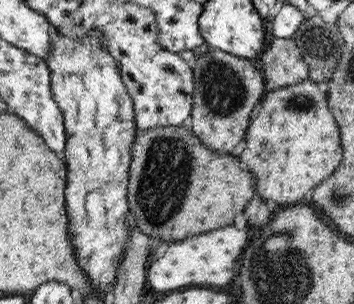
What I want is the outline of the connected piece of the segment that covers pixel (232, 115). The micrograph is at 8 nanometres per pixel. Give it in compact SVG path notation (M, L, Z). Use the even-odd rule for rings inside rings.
M210 49L194 60L195 109L192 110L190 131L213 151L228 155L244 139L254 105L264 93L260 71L248 58Z

